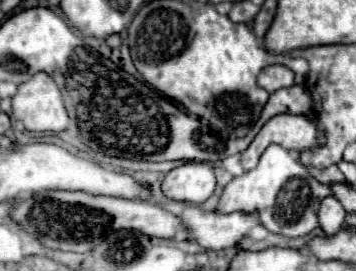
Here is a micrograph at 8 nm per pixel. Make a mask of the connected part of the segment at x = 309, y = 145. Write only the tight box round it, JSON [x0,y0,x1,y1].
[241,115,325,171]

